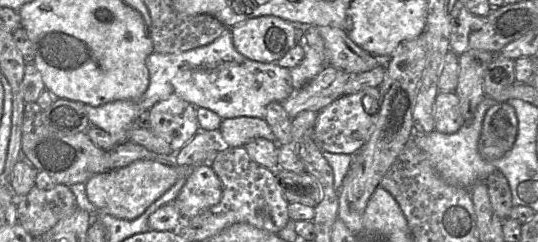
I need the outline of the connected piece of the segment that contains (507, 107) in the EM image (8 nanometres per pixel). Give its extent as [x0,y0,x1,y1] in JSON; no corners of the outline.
[478,102,518,161]

